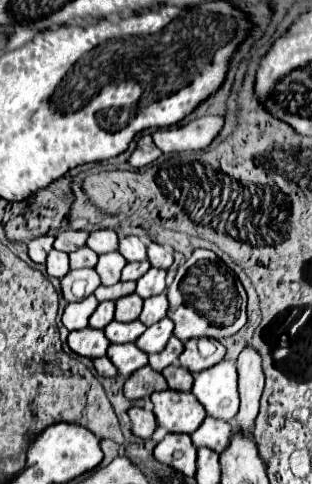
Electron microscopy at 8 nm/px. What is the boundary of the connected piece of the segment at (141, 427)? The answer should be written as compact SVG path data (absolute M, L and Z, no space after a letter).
M142 407L128 409L128 417L132 421L132 433L142 439L150 439L156 429L156 417L152 411L146 411Z

